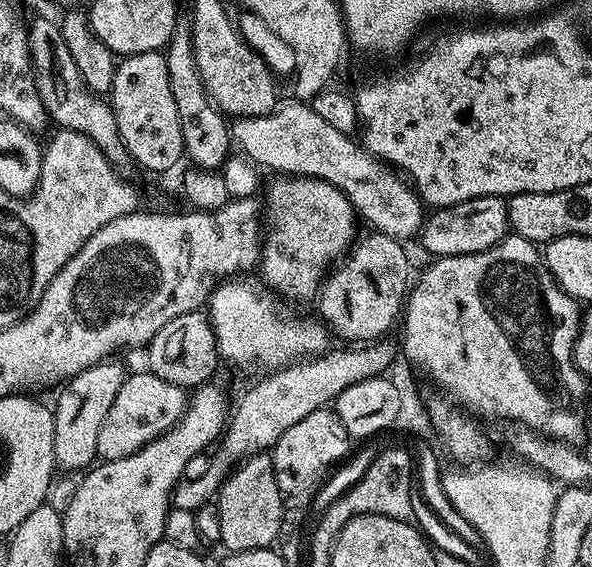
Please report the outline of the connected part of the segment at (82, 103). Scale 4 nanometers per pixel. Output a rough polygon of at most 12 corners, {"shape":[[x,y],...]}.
{"shape":[[31,19],[32,75],[49,119],[130,159],[112,107],[82,80],[59,25]]}

